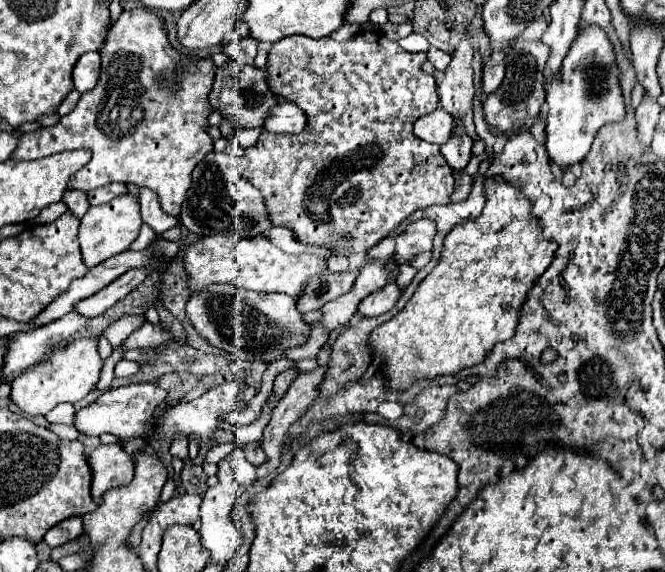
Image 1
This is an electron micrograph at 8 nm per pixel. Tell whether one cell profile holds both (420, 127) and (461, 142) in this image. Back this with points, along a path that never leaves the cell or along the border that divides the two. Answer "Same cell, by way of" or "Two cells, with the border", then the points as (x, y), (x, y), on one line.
Two cells, with the border (440, 146), (447, 144), (448, 140), (452, 139), (452, 134), (454, 134), (455, 132), (456, 122)

